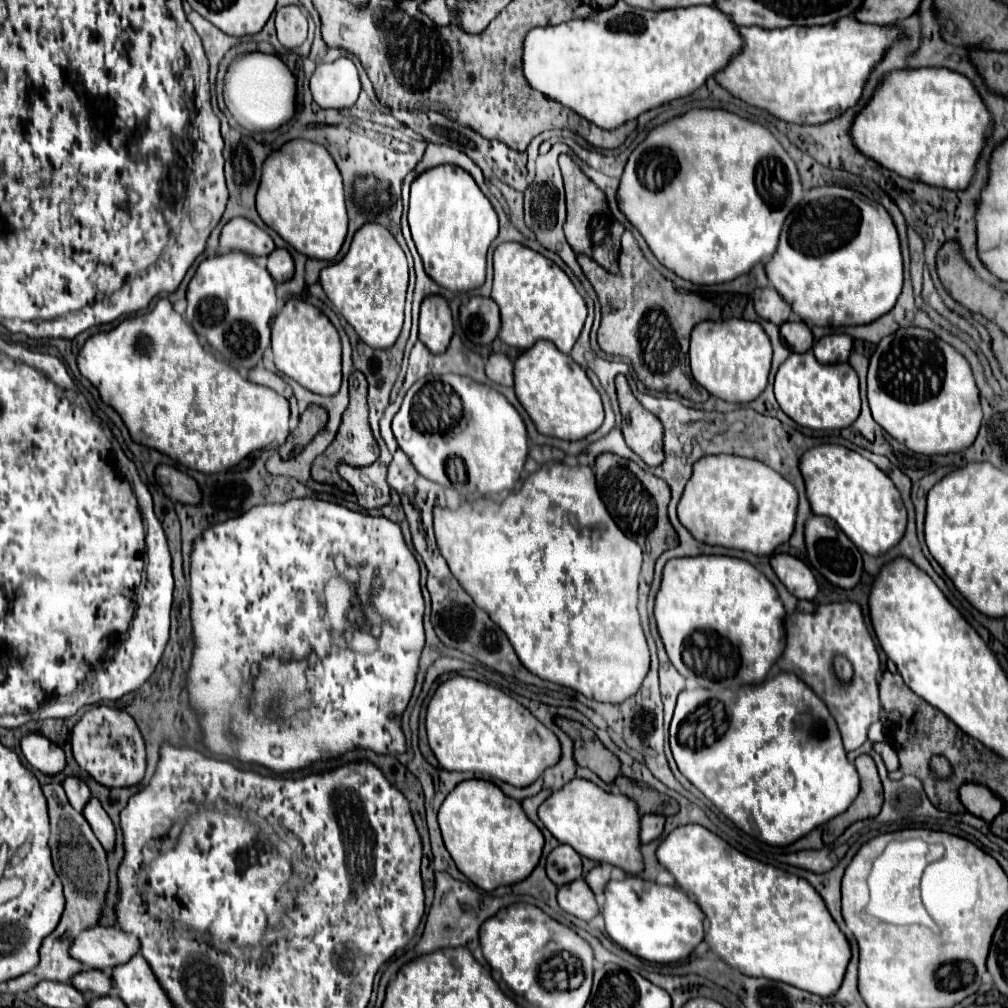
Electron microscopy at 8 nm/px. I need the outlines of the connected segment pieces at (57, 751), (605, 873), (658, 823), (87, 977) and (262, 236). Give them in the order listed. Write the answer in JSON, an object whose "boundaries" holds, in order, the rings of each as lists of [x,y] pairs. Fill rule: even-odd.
{"boundaries":[[[[41,734],[25,736],[21,742],[21,750],[23,750],[27,762],[47,776],[59,774],[67,766],[63,748],[59,748],[57,744],[53,744],[51,740],[47,740]]],[[[597,864],[597,866],[587,874],[587,878],[585,878],[587,884],[589,884],[589,888],[595,892],[595,896],[597,896],[599,902],[603,902],[603,890],[605,890],[609,878],[611,878],[611,870],[613,870],[611,864]]],[[[645,814],[641,818],[641,844],[649,844],[651,840],[659,838],[665,826],[665,816],[661,814]]],[[[83,970],[77,976],[73,976],[71,984],[79,992],[83,992],[85,996],[89,996],[89,1000],[97,1000],[101,996],[107,996],[113,990],[113,978],[111,978],[111,974],[105,974],[101,970]]],[[[233,218],[221,230],[219,242],[231,250],[241,250],[251,256],[269,256],[275,244],[267,232],[257,228],[247,218]]]]}

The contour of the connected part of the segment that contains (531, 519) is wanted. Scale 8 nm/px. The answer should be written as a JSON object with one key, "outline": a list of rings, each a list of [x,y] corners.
{"outline":[[[563,462],[543,464],[537,472],[529,474],[525,478],[519,492],[509,494],[501,504],[479,498],[475,502],[463,502],[457,510],[435,506],[433,508],[433,526],[435,526],[437,546],[443,554],[443,558],[447,560],[451,574],[457,578],[461,588],[473,598],[473,602],[481,610],[485,610],[499,628],[503,628],[503,632],[509,636],[519,660],[523,662],[523,666],[529,672],[533,672],[535,676],[539,676],[543,680],[573,688],[587,698],[611,702],[611,704],[617,704],[619,700],[625,700],[625,696],[633,696],[633,692],[637,692],[637,688],[641,686],[643,678],[649,672],[649,648],[647,648],[641,620],[639,620],[639,612],[637,612],[637,586],[639,586],[639,570],[641,570],[641,562],[643,562],[643,550],[635,540],[627,538],[619,530],[619,526],[613,522],[613,518],[609,516],[603,500],[599,498],[595,474],[589,466],[581,466],[581,464],[569,466]]]}

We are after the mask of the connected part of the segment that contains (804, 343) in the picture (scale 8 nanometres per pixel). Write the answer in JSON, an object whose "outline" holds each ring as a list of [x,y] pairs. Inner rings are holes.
{"outline":[[[791,318],[781,326],[781,336],[791,352],[807,352],[813,346],[813,334],[803,320]]]}

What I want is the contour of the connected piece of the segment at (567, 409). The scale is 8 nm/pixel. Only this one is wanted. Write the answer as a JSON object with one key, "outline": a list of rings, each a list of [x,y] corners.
{"outline":[[[537,340],[515,360],[515,394],[535,428],[553,438],[581,440],[595,432],[603,422],[601,396],[571,356],[557,352],[549,340]]]}

